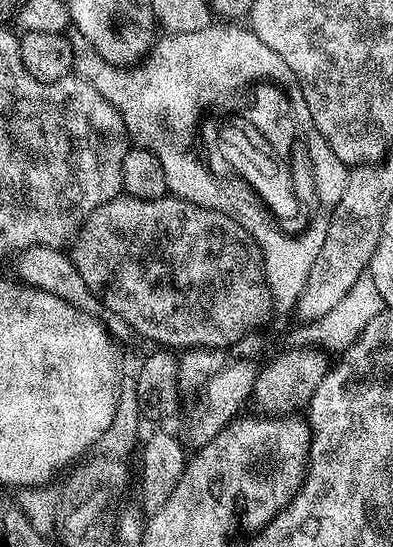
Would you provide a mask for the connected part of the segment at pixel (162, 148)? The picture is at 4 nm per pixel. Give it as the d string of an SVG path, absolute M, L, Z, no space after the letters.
M214 24L199 32L166 33L158 37L148 58L134 67L116 66L103 60L79 28L70 25L67 31L76 77L90 82L95 92L120 112L125 133L136 145L159 156L163 172L167 172L171 180L175 180L177 174L210 174L210 167L201 163L200 156L193 151L197 121L208 106L209 109L216 107L220 98L230 97L240 91L237 90L240 86L245 88L262 80L276 83L284 90L300 141L304 143L313 138L317 130L311 120L307 100L303 100L303 88L295 72L287 68L287 60L283 60L279 52L271 52L271 48L267 48L267 44L263 44L248 25L221 25L225 26Z

